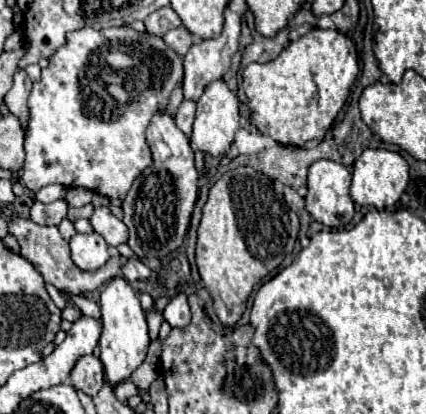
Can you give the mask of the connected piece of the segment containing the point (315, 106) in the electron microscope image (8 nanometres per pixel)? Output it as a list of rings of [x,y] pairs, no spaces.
[[[311,29],[307,35],[299,37],[297,41],[291,41],[277,59],[269,63],[251,63],[243,69],[243,89],[247,95],[247,107],[249,107],[249,121],[263,133],[275,139],[281,145],[295,145],[305,147],[311,141],[323,141],[325,133],[333,125],[337,113],[345,105],[349,97],[349,89],[355,83],[359,73],[359,61],[355,45],[349,37],[335,29]]]

